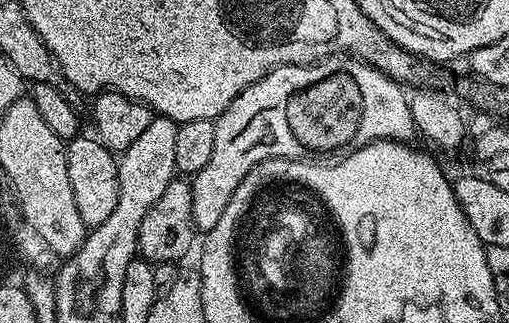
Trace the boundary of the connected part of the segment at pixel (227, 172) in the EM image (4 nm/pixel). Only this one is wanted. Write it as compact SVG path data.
M348 54L331 55L328 59L319 59L315 63L301 65L285 65L261 77L253 85L249 85L226 109L214 120L213 157L209 157L209 165L195 173L190 180L191 185L191 222L196 232L206 233L217 225L221 213L225 213L225 205L229 205L229 197L241 185L241 181L261 161L266 159L297 159L303 151L339 151L354 148L364 143L374 143L377 139L393 139L411 141L416 138L415 122L409 113L408 96L403 95L404 88L370 67L362 59Z

